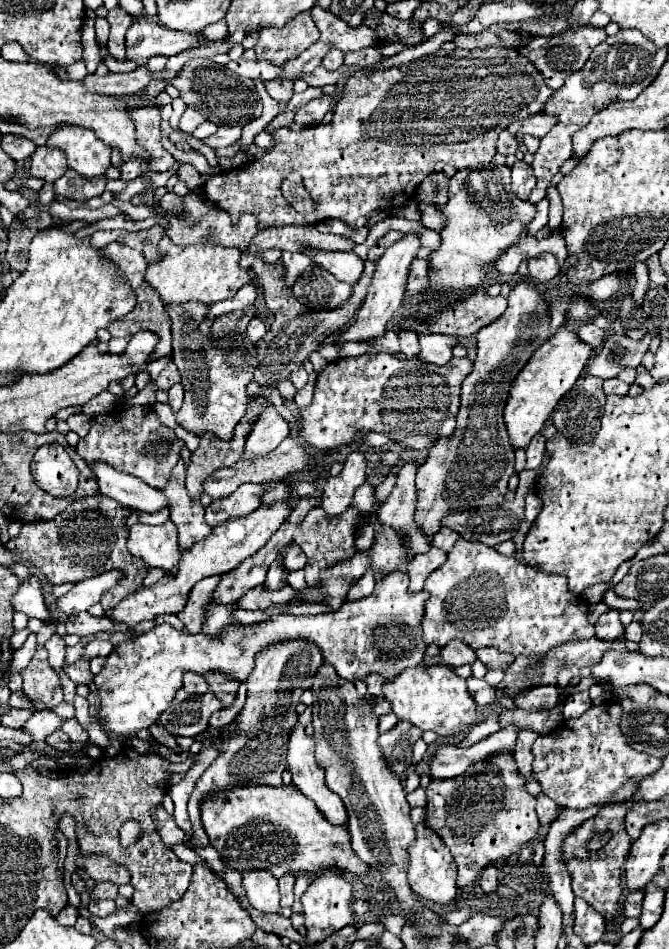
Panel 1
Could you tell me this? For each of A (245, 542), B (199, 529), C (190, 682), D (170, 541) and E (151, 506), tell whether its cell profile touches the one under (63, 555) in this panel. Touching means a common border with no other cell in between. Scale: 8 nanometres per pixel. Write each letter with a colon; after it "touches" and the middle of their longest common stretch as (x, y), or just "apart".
A: touches (123, 598)
B: apart
C: apart
D: touches (134, 555)
E: touches (117, 502)

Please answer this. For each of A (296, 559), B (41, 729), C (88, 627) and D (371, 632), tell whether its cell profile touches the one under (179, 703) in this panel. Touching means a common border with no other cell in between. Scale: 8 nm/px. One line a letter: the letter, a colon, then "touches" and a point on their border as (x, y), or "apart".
A: apart
B: apart
C: apart
D: touches (169, 705)

